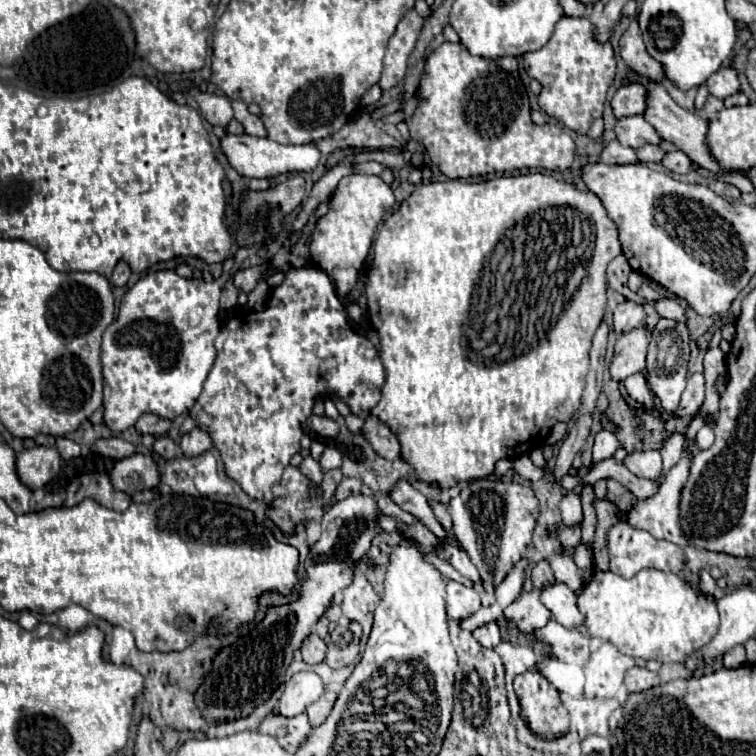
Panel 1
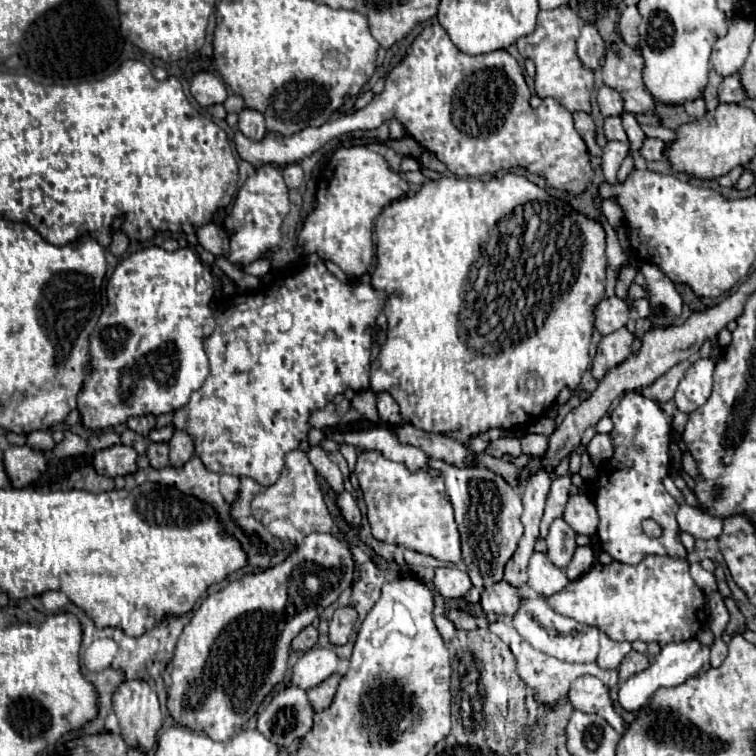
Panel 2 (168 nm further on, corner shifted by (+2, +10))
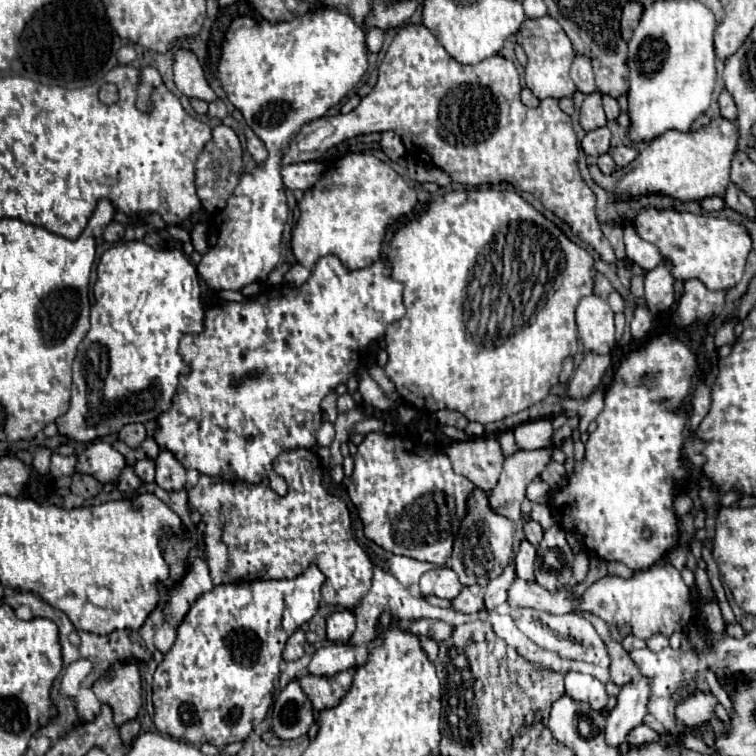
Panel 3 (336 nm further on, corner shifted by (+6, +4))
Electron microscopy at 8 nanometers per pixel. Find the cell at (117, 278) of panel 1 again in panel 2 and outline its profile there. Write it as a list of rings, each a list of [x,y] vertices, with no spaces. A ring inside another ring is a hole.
[[[118,231],[116,235],[114,235],[114,239],[112,239],[112,243],[110,243],[110,253],[114,255],[114,257],[122,257],[124,253],[126,253],[126,249],[128,249],[128,245],[130,245],[130,241],[128,241],[128,237],[122,233],[122,231]]]

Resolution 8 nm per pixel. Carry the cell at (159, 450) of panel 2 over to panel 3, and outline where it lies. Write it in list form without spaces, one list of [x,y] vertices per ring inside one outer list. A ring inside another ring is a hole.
[[[142,457],[134,463],[134,471],[140,477],[142,483],[154,483],[154,461],[148,457]]]

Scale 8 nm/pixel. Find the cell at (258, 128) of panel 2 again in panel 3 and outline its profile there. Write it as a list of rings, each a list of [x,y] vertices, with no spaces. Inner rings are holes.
[[[246,127],[246,141],[248,141],[248,151],[250,151],[250,155],[256,159],[258,165],[262,165],[262,163],[266,161],[266,157],[268,157],[268,151],[266,151],[264,143],[262,143],[248,127]]]

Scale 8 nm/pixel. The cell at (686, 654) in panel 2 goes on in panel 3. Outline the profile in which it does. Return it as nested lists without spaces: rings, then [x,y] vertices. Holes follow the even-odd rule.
[[[640,679],[638,685],[624,685],[618,693],[618,703],[608,715],[606,723],[606,743],[610,747],[620,747],[626,743],[628,733],[638,727],[646,715],[646,703],[650,695],[650,683]]]

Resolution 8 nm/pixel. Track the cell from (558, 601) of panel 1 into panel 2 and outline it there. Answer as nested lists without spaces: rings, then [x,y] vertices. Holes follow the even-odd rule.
[[[534,553],[528,565],[528,587],[542,597],[560,593],[568,585],[568,577],[544,553]]]

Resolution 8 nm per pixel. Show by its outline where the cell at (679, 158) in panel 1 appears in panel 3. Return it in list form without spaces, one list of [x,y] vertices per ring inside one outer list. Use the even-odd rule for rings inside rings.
[[[624,145],[624,147],[610,147],[608,153],[612,155],[612,159],[616,161],[618,167],[626,167],[630,161],[636,159],[638,149],[636,149],[636,147],[626,147],[626,145]]]

